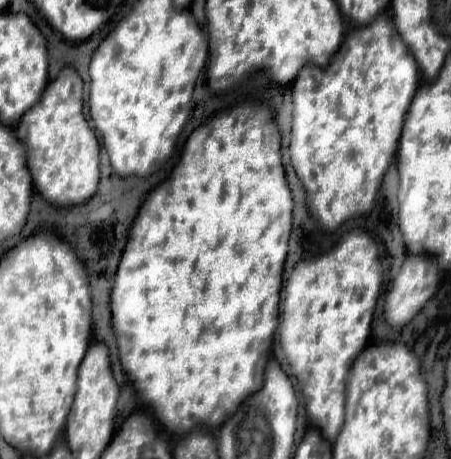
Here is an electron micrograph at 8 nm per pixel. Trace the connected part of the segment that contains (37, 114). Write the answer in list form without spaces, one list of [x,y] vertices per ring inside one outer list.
[[[64,67],[62,73],[48,83],[44,89],[40,101],[22,115],[22,119],[16,125],[16,135],[26,141],[28,147],[28,167],[34,179],[36,189],[42,193],[46,201],[52,205],[78,205],[86,203],[94,193],[98,185],[98,139],[94,131],[88,127],[82,111],[82,79],[72,67]]]

